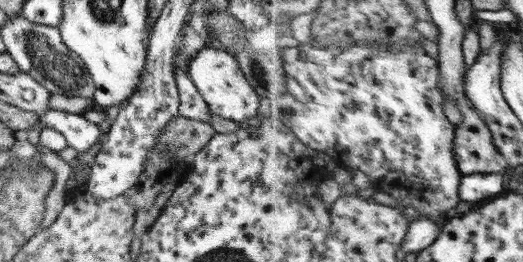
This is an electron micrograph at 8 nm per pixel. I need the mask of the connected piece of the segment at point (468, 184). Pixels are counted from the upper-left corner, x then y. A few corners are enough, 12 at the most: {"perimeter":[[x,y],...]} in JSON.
{"perimeter":[[506,173],[462,175],[461,200],[494,199]]}

